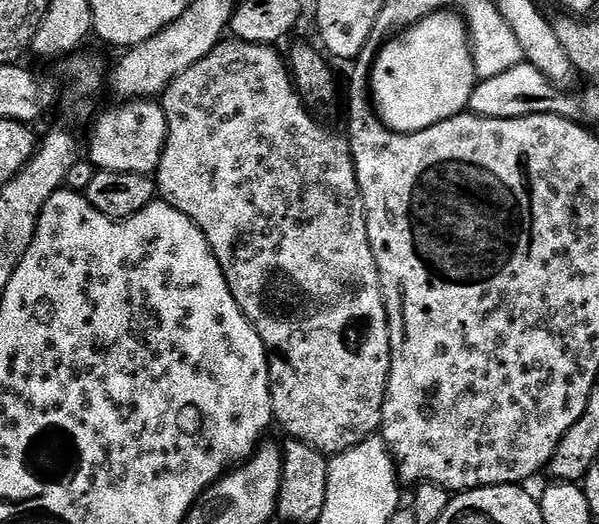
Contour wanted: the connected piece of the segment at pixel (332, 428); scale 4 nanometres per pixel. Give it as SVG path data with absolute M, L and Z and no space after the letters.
M223 40L209 55L182 72L165 87L162 93L162 105L168 125L168 135L154 181L157 195L163 202L186 215L202 232L202 236L206 236L226 276L226 284L238 308L242 308L242 312L248 317L248 322L264 341L264 346L269 352L268 379L273 419L279 423L288 418L287 437L289 439L310 444L326 456L335 456L354 448L354 444L362 444L362 440L373 437L380 430L390 368L390 332L387 321L368 322L367 316L360 311L364 302L370 301L371 298L376 301L376 304L383 303L384 293L380 283L378 264L374 260L374 252L368 243L364 197L361 196L358 188L352 149L343 133L335 134L334 131L319 126L308 115L309 107L296 93L289 67L281 51L280 54L278 51L279 49L271 46Z

